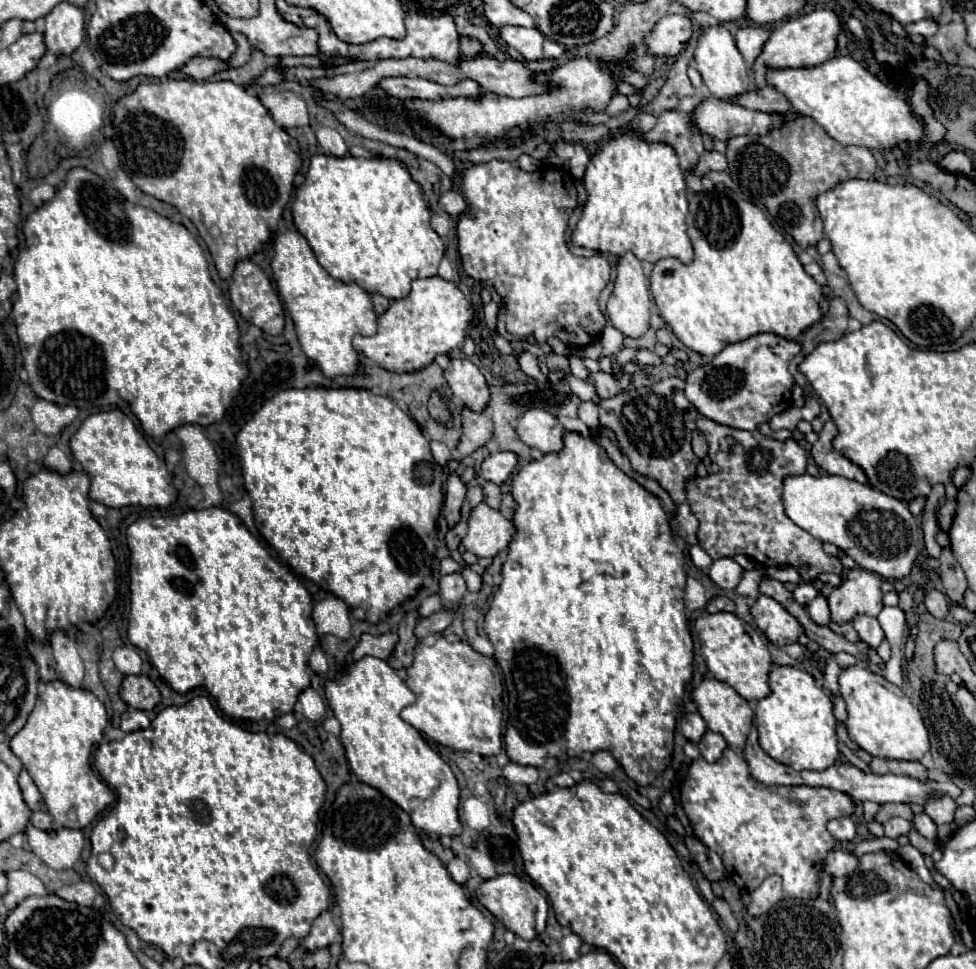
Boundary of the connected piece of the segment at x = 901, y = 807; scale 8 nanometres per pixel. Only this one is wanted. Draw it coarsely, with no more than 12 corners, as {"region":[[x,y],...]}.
{"region":[[885,803],[877,815],[879,823],[895,815],[907,819],[907,803]]}

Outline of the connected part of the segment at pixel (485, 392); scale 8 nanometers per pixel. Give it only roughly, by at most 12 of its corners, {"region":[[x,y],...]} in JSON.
{"region":[[451,359],[445,379],[465,407],[483,411],[489,387],[469,359]]}

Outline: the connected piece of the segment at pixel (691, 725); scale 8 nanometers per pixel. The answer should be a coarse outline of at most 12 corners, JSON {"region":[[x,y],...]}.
{"region":[[685,713],[681,733],[697,743],[707,725],[699,713]]}

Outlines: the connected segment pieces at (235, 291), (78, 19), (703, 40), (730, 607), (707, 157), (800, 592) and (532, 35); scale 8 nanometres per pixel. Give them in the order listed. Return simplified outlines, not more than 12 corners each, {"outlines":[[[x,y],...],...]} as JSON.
{"outlines":[[[239,261],[231,305],[269,335],[283,331],[283,305],[263,269]],[[59,3],[45,17],[47,51],[69,55],[85,37],[85,11]],[[723,25],[701,27],[695,67],[711,95],[749,89],[749,65]],[[715,597],[709,601],[709,613],[735,611],[731,599]],[[705,151],[697,161],[695,173],[703,177],[707,171],[727,167],[724,154]],[[813,583],[795,587],[795,601],[809,605],[815,597]],[[501,27],[501,37],[527,61],[543,59],[543,35],[527,27]]]}

